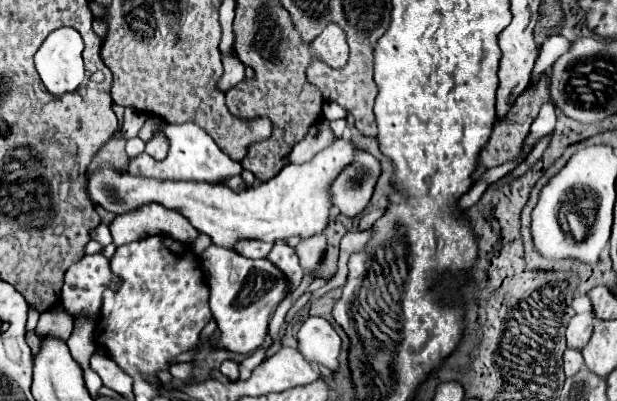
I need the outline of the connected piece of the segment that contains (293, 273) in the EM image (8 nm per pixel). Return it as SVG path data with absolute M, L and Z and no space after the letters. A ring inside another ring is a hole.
M276 240L272 252L270 252L266 258L268 258L270 262L274 262L274 264L286 274L286 278L290 278L292 290L300 284L300 280L302 280L302 276L304 276L304 270L302 270L300 264L298 264L296 250L294 250L292 246L288 246L286 240Z

